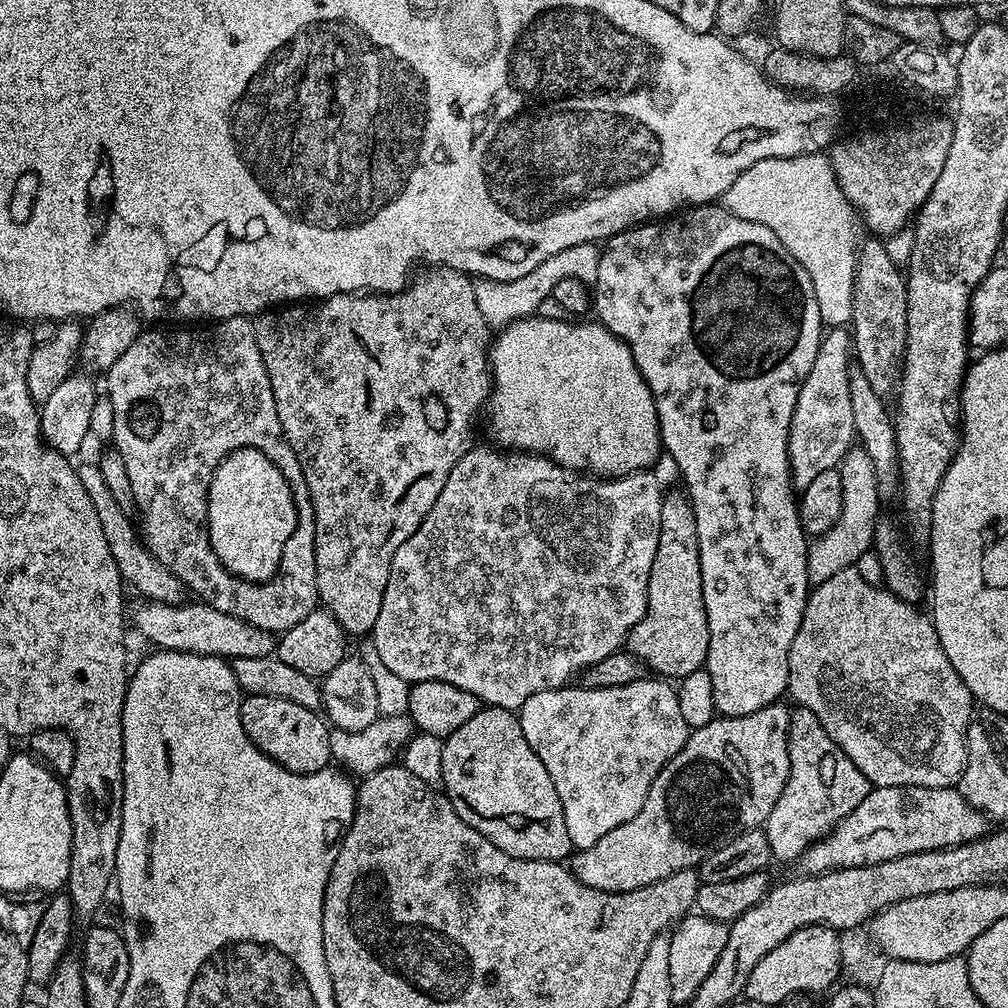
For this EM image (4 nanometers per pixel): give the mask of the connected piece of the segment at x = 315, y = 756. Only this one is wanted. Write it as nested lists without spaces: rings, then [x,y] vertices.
[[[245,695],[240,701],[240,721],[250,742],[286,770],[310,774],[329,767],[332,760],[328,737],[330,728],[320,712],[311,712],[306,710],[306,706],[286,702],[286,698]]]

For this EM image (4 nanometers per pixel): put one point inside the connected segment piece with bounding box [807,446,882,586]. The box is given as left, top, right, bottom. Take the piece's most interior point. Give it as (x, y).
(839, 548)

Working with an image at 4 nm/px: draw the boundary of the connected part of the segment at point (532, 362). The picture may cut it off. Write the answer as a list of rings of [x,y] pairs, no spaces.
[[[544,315],[527,316],[525,320],[515,320],[512,324],[507,324],[505,328],[499,329],[500,336],[491,341],[490,344],[490,371],[492,373],[492,390],[490,393],[490,412],[492,408],[492,436],[497,445],[501,449],[511,450],[514,452],[530,452],[534,456],[544,456],[548,460],[554,460],[561,464],[563,468],[571,468],[574,472],[583,472],[587,475],[597,478],[615,478],[617,476],[628,476],[632,472],[643,472],[653,467],[652,463],[656,460],[656,455],[661,455],[662,445],[660,443],[660,427],[658,426],[658,418],[656,417],[656,407],[654,406],[654,398],[650,394],[650,390],[646,386],[646,382],[642,378],[642,374],[638,370],[638,366],[634,362],[634,358],[630,354],[630,350],[624,345],[624,341],[620,340],[614,334],[610,334],[610,330],[606,330],[604,325],[599,322],[591,322],[592,324],[580,324],[584,322],[573,322],[571,319],[555,320],[552,317]]]

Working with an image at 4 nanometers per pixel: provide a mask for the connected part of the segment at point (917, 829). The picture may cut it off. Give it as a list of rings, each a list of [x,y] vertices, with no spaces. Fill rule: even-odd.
[[[873,787],[858,802],[858,806],[846,818],[834,825],[821,840],[813,840],[811,846],[801,854],[798,867],[801,873],[821,876],[823,872],[833,872],[839,868],[854,866],[874,866],[890,862],[890,858],[902,858],[906,854],[929,852],[939,848],[952,848],[955,844],[968,844],[979,840],[989,831],[989,817],[979,812],[956,788],[877,788]]]

